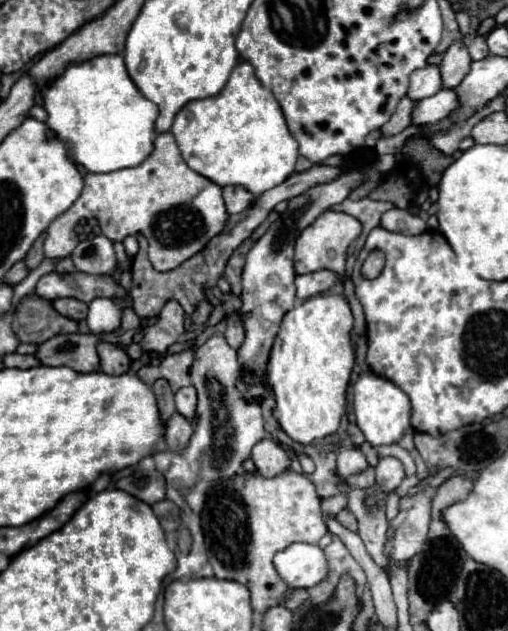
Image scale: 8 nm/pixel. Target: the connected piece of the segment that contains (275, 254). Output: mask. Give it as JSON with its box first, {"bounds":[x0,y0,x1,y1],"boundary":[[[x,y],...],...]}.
{"bounds":[238,171,366,371],"boundary":[[[348,171],[330,183],[310,187],[306,193],[288,201],[288,209],[270,225],[270,229],[260,237],[260,241],[250,249],[248,263],[242,275],[242,309],[240,309],[244,329],[246,329],[246,341],[244,341],[244,347],[240,347],[238,351],[240,363],[250,371],[264,369],[270,355],[270,347],[280,329],[282,317],[298,303],[296,287],[294,287],[296,273],[292,265],[294,245],[298,235],[324,211],[342,203],[364,181],[366,181],[364,171]]]}

